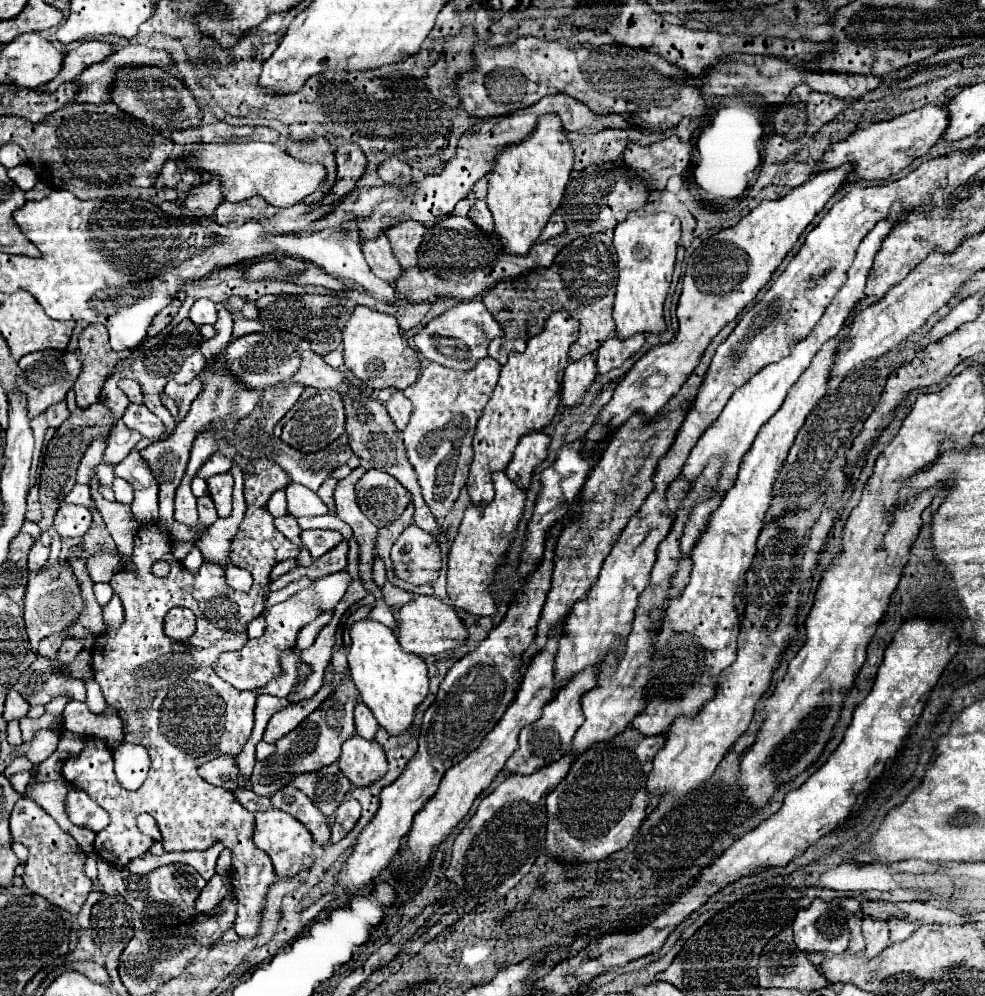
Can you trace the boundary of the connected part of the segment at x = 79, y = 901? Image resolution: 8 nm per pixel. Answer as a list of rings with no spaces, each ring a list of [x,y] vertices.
[[[28,797],[16,801],[10,815],[10,833],[16,843],[26,845],[30,851],[22,875],[24,885],[32,893],[48,899],[52,905],[58,905],[68,913],[78,913],[84,905],[84,899],[88,897],[88,891],[92,889],[92,881],[84,875],[84,851],[76,839],[62,831],[58,823]]]

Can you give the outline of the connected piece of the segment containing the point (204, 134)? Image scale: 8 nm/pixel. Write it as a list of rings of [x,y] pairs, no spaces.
[[[212,123],[212,125],[198,125],[188,131],[170,131],[166,133],[174,143],[220,143],[220,141],[240,141],[240,139],[256,139],[256,141],[268,141],[276,143],[278,141],[278,131],[270,127],[234,127],[230,123]]]

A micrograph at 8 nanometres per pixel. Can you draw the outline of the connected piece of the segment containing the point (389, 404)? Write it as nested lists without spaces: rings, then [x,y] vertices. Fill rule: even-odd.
[[[392,389],[392,397],[390,397],[390,401],[386,401],[386,409],[388,409],[390,417],[394,419],[396,427],[402,431],[408,425],[412,405],[410,405],[410,401],[404,397],[404,393],[400,389]]]

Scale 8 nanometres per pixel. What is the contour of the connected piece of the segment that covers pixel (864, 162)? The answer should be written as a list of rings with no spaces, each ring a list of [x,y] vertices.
[[[928,103],[916,111],[904,113],[900,117],[890,119],[890,121],[878,121],[866,129],[856,129],[848,139],[832,145],[824,153],[822,161],[816,165],[816,173],[840,167],[844,163],[852,163],[854,171],[848,177],[848,181],[888,179],[890,175],[896,175],[900,169],[910,165],[916,157],[926,155],[928,149],[944,135],[948,123],[950,123],[950,117],[948,117],[946,107]]]

